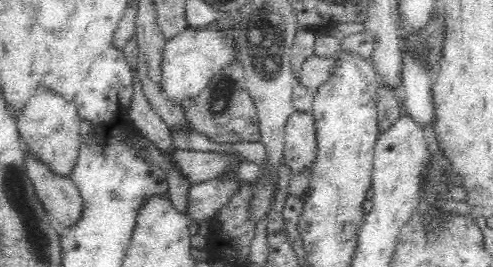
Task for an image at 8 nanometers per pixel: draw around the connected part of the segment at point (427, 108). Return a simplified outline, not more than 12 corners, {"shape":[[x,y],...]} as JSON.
{"shape":[[404,51],[403,113],[431,128],[428,69]]}

